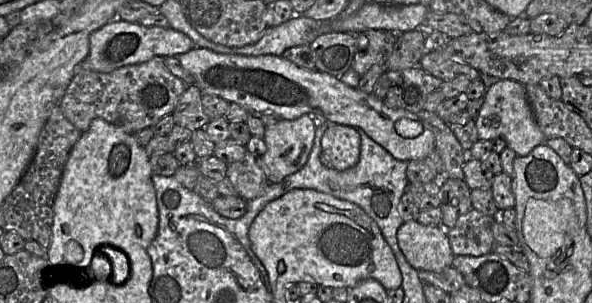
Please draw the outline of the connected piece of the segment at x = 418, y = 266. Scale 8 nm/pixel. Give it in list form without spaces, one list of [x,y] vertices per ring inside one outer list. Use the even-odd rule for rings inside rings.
[[[404,222],[397,231],[397,241],[407,262],[417,271],[441,271],[451,266],[455,257],[442,226]]]

